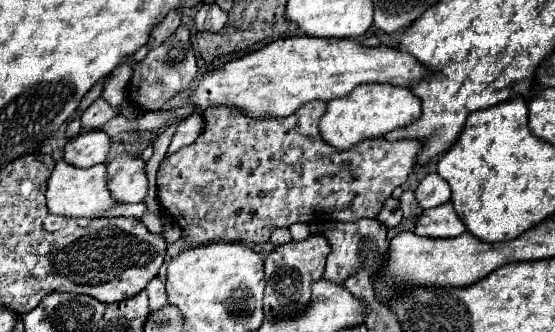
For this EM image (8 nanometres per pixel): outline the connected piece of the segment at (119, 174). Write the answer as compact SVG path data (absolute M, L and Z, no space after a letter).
M120 154L108 166L108 190L112 200L118 204L136 204L142 202L148 192L146 164L138 154Z

